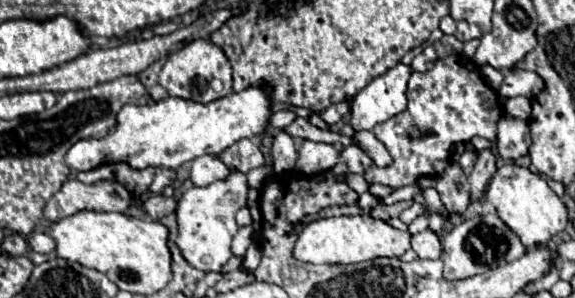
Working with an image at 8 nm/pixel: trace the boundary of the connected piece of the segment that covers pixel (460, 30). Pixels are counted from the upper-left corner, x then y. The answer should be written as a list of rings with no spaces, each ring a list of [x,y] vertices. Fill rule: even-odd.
[[[459,21],[459,23],[457,23],[455,37],[457,37],[459,41],[477,39],[477,37],[481,37],[481,29],[479,29],[477,25],[471,25],[471,23],[467,23],[467,21]]]

